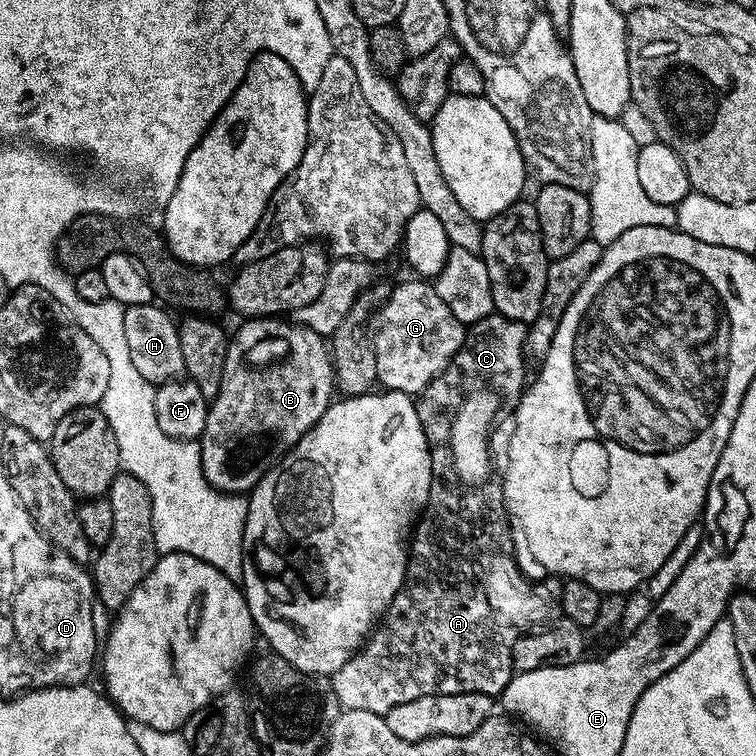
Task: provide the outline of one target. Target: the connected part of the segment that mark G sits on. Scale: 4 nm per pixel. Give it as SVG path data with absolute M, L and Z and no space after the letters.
M411 279L393 287L388 299L372 313L370 335L378 362L377 381L390 392L418 394L452 363L464 344L466 328L450 314L450 306L438 298L427 279Z

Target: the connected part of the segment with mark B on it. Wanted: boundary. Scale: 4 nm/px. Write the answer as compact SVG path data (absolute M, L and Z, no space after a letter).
M248 318L243 321L244 325L237 330L228 341L228 353L226 354L226 366L222 370L222 382L215 398L208 405L208 417L204 433L200 435L200 465L204 476L209 484L218 492L229 494L248 494L255 488L256 484L269 472L287 452L322 418L329 404L334 400L334 377L332 374L332 357L329 345L325 337L318 335L304 324L297 324L288 318Z

